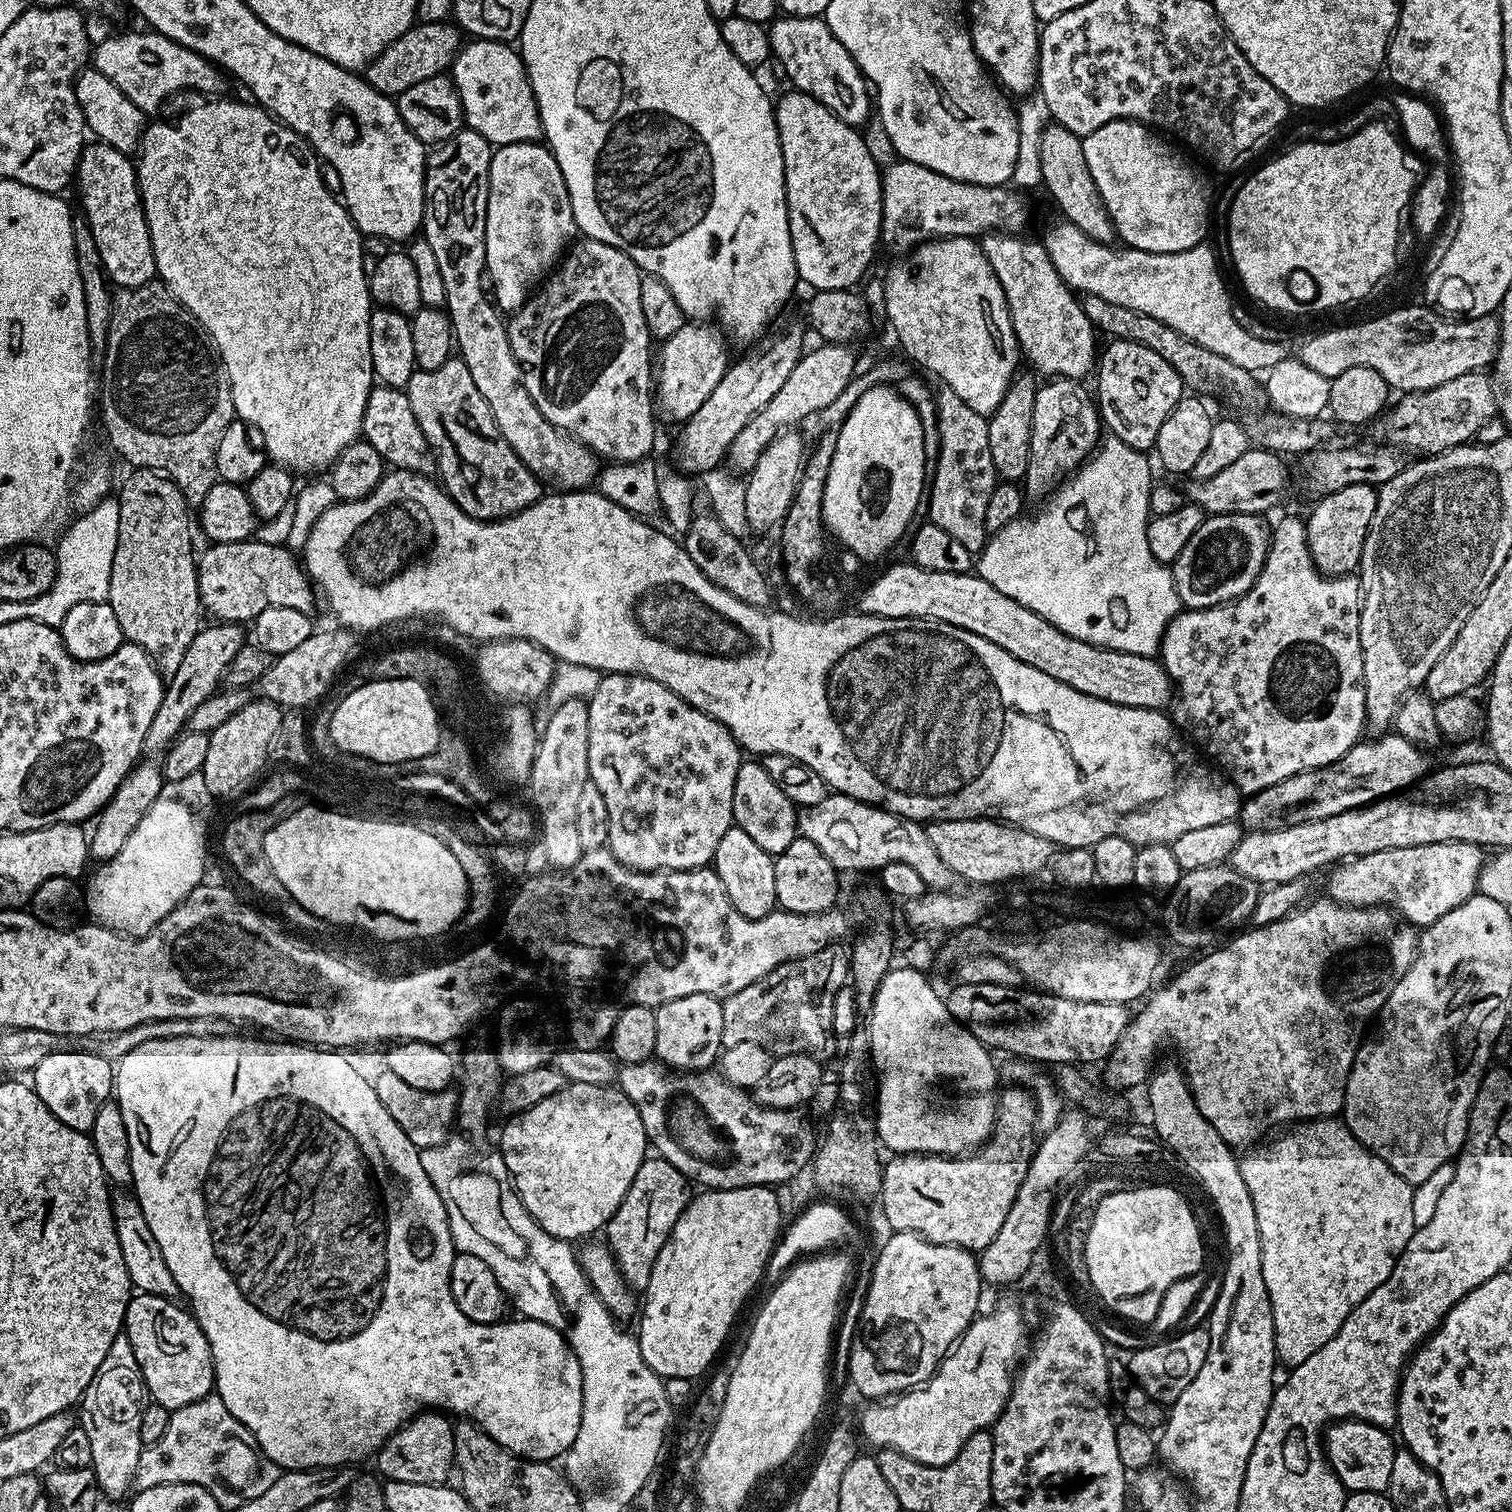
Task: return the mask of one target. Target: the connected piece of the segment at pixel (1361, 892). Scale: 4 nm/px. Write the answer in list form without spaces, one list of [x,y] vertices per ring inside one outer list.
[[[1434,842],[1426,846],[1378,850],[1333,867],[1326,896],[1335,904],[1346,904],[1350,908],[1387,906],[1407,923],[1427,926],[1477,895],[1480,868],[1486,861],[1484,852],[1481,845],[1470,842]]]

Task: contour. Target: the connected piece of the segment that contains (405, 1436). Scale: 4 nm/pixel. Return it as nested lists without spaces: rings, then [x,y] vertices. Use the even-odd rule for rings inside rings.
[[[425,1410],[413,1416],[398,1429],[375,1453],[375,1471],[385,1481],[422,1482],[423,1484],[446,1484],[454,1472],[453,1421],[443,1411]]]

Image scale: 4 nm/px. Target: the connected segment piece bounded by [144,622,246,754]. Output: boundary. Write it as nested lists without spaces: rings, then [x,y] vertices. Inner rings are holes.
[[[212,622],[209,628],[208,625],[201,627],[194,642],[190,642],[190,646],[186,650],[186,658],[182,658],[178,670],[174,670],[174,674],[167,677],[162,702],[158,706],[158,714],[154,714],[154,718],[150,722],[150,730],[146,730],[145,753],[163,753],[189,725],[192,712],[202,705],[204,699],[208,699],[218,692],[227,667],[246,644],[244,632],[240,628],[243,627],[236,622]]]

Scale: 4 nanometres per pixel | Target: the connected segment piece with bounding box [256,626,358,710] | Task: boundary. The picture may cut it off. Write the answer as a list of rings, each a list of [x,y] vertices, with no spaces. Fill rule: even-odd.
[[[334,626],[332,630],[313,631],[310,638],[302,642],[297,649],[287,651],[277,657],[271,667],[257,680],[256,688],[263,699],[273,701],[285,709],[305,709],[306,705],[320,699],[330,688],[338,670],[345,664],[356,646],[357,633],[343,626]]]

